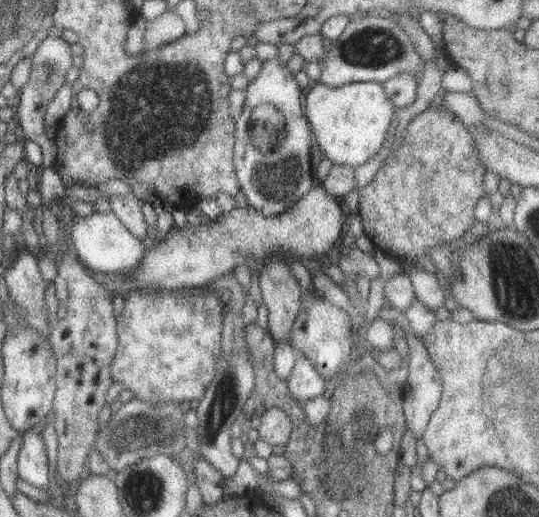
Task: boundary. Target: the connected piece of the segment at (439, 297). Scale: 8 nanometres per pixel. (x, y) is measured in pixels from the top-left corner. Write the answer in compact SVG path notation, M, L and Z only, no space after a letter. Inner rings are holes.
M409 271L413 297L432 311L442 307L444 301L444 282L432 271Z

